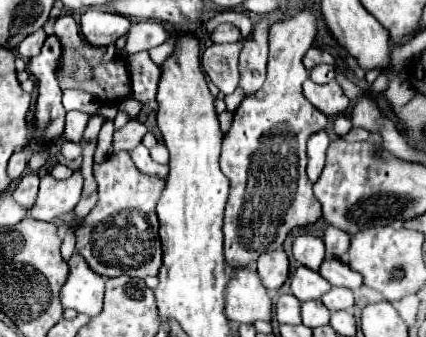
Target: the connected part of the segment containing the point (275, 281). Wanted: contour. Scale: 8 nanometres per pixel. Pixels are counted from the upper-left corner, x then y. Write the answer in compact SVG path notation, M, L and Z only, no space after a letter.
M282 250L262 254L256 262L258 276L268 290L278 290L288 280L288 256Z

